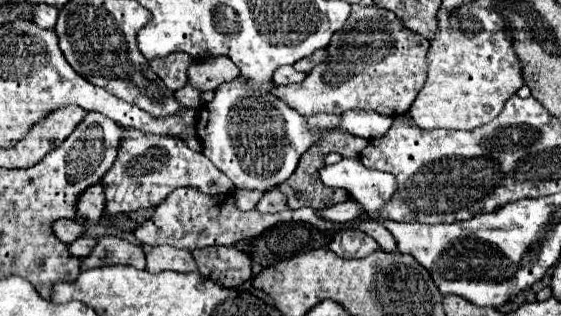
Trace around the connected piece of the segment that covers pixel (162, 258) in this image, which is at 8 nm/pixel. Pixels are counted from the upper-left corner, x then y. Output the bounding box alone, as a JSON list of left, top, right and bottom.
[146,246,196,272]

